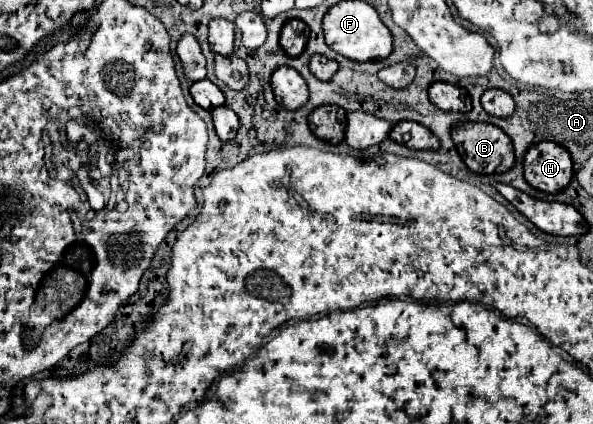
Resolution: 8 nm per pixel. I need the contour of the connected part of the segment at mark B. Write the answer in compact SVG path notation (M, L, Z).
M455 123L451 139L459 143L461 159L475 173L503 173L515 163L511 139L491 123Z

